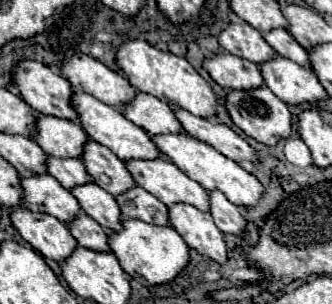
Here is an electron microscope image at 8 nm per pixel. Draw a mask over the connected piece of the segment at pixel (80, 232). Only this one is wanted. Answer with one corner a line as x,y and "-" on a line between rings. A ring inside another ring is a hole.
88,214
74,216
74,220
68,222
66,228
76,238
78,246
98,250
98,252
110,252
108,242
106,242
106,238
108,238
106,230
94,218
90,218

